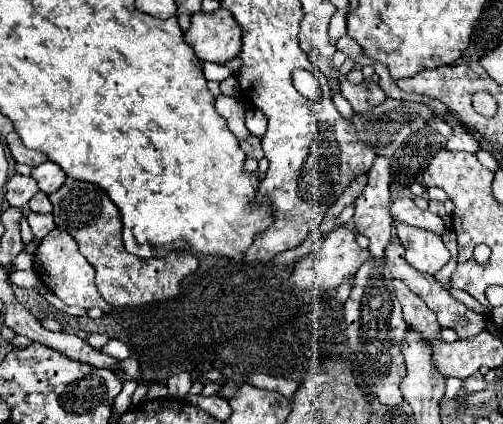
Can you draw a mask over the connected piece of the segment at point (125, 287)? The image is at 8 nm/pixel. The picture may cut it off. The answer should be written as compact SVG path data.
M67 178L67 182L49 196L53 218L61 230L67 230L77 242L79 252L95 268L95 284L107 304L113 308L151 306L165 300L175 300L183 294L183 282L197 272L199 258L189 254L169 254L165 258L141 260L123 248L121 216L105 190L89 182Z

